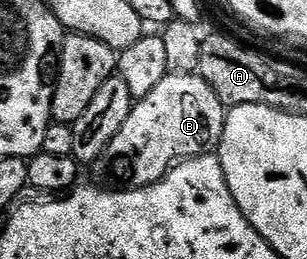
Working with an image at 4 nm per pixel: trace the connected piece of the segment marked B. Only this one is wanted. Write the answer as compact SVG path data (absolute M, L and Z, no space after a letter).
M167 74L164 80L160 80L160 84L156 84L156 88L152 88L152 92L148 92L148 96L135 101L128 120L124 120L124 128L116 132L112 144L108 144L106 151L93 163L92 170L98 173L97 181L118 188L150 186L153 182L160 181L165 178L171 166L187 158L198 158L201 154L211 153L217 147L222 140L227 113L228 107L220 100L220 96L216 96L216 92L212 92L201 74Z

